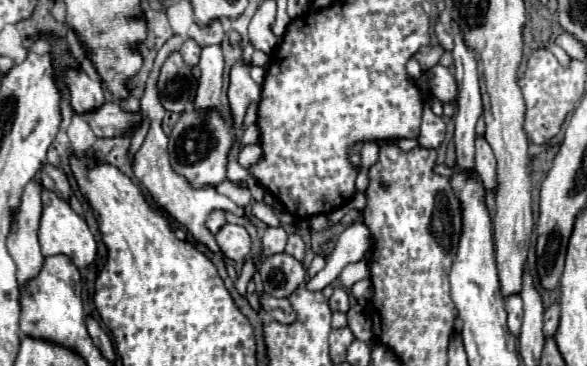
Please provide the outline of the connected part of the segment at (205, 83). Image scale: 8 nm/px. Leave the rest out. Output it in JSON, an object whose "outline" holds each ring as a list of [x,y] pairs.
{"outline":[[[218,44],[204,46],[198,66],[202,70],[202,76],[198,80],[198,92],[196,92],[194,106],[214,108],[220,104],[220,90],[222,90],[222,72],[224,72],[222,48]]]}

